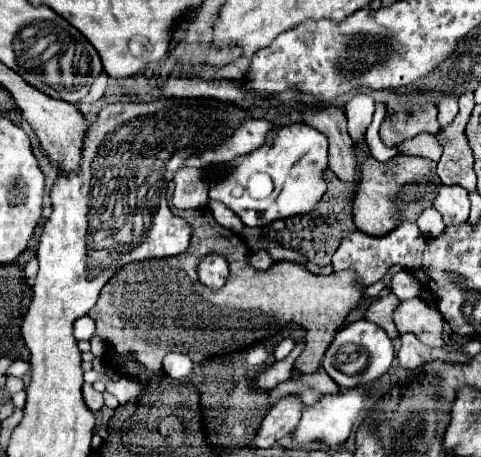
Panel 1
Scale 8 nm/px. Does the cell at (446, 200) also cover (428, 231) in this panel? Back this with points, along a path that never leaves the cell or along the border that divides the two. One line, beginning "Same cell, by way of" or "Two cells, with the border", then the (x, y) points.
Two cells, with the border (433, 206), (434, 210), (436, 210), (436, 212), (438, 212), (438, 214), (440, 214), (440, 216), (443, 218), (443, 221), (445, 222), (446, 226)

